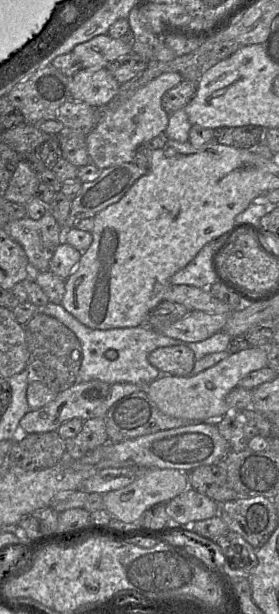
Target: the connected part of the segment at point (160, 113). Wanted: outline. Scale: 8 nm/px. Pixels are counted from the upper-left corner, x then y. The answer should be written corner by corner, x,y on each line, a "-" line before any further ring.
165,72
150,80
118,106
105,106
94,128
86,134
87,151
91,163
99,170
134,162
136,150
142,144
164,133
168,126
169,113
162,105
164,94
177,86
183,77
178,72

